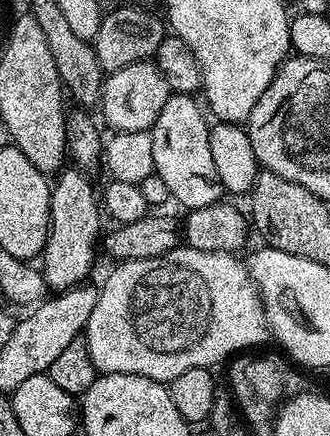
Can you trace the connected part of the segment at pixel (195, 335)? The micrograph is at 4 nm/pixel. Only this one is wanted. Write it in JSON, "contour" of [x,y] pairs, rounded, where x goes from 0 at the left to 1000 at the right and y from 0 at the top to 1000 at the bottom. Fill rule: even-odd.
{"contour":[[[545,567],[488,585],[476,594],[427,594],[424,599],[376,599],[352,606],[348,619],[297,656],[294,704],[282,704],[282,722],[270,722],[270,741],[258,757],[258,780],[270,823],[303,858],[376,856],[379,860],[427,860],[439,869],[464,869],[515,878],[561,851],[585,851],[585,842],[652,842],[661,828],[685,830],[739,805],[770,803],[797,780],[812,780],[815,748],[809,718],[797,709],[797,688],[785,681],[785,658],[755,631],[745,606],[709,580],[648,580],[645,576],[597,576],[576,567]]]}

